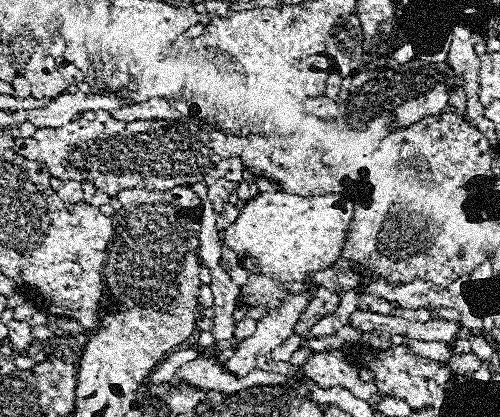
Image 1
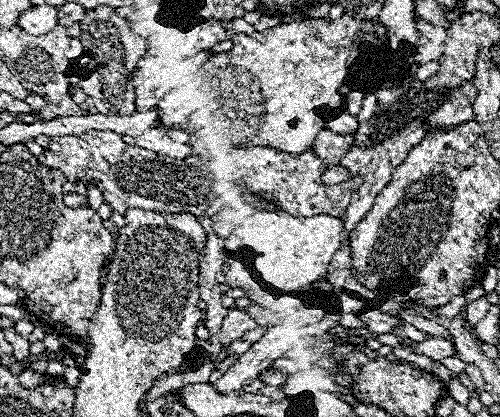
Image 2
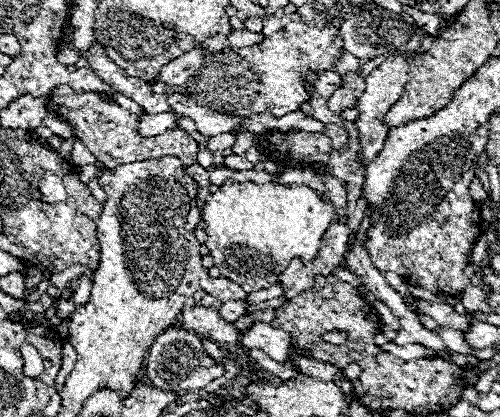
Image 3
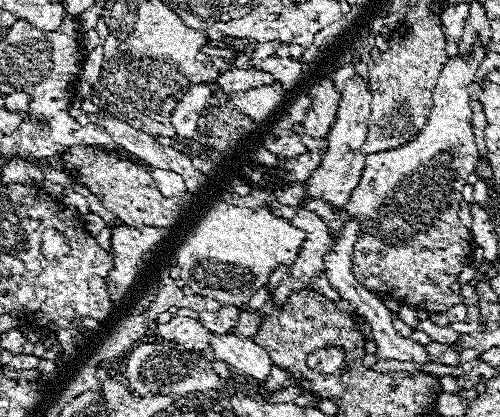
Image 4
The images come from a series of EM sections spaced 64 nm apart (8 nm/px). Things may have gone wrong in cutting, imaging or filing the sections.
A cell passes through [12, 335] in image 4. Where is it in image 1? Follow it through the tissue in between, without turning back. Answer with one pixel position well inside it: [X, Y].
[20, 335]

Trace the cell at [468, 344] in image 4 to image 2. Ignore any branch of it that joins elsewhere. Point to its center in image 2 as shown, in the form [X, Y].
[437, 349]

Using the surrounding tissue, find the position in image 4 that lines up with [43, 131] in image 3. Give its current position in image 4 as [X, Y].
[49, 186]

